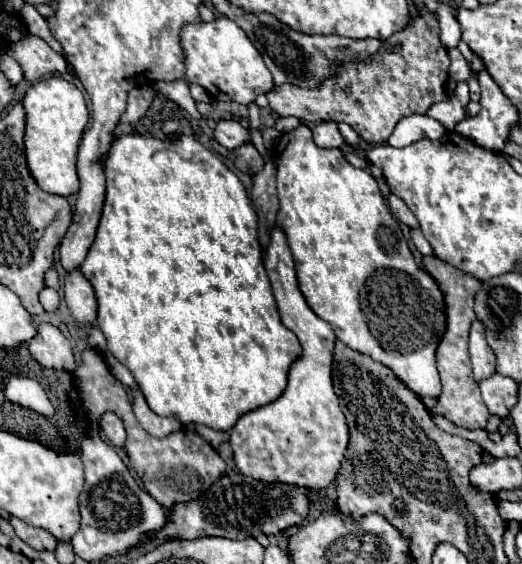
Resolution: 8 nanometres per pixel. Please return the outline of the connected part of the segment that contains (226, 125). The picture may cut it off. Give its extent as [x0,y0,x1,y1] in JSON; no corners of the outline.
[215,119,251,149]

